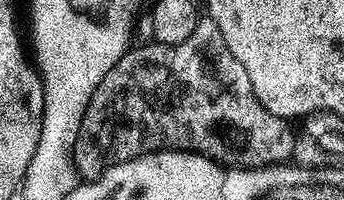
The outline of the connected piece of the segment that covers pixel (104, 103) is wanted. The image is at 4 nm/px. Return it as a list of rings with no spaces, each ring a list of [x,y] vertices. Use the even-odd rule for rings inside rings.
[[[200,17],[197,28],[193,28],[193,36],[189,40],[184,40],[176,46],[160,46],[150,44],[151,46],[132,45],[109,68],[105,80],[95,86],[93,96],[87,102],[87,111],[81,120],[81,128],[77,132],[75,146],[71,149],[71,158],[75,161],[76,175],[83,182],[93,182],[100,178],[109,168],[113,168],[122,162],[128,162],[134,158],[140,158],[146,154],[157,154],[160,151],[182,150],[192,154],[202,154],[204,158],[209,158],[213,162],[219,163],[220,166],[234,168],[236,170],[266,170],[269,166],[282,166],[292,161],[291,153],[295,150],[295,134],[291,131],[292,123],[286,118],[277,116],[257,100],[257,92],[253,92],[253,84],[249,80],[249,72],[245,72],[245,67],[233,52],[229,52],[229,47],[225,44],[225,39],[221,37],[221,32],[217,29],[217,24],[209,17]]]

